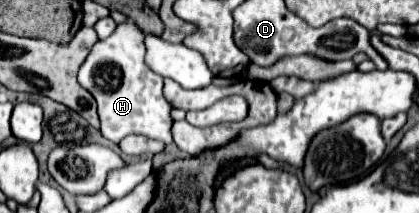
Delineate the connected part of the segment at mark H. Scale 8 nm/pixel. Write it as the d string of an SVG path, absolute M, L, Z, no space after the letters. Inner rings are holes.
M133 21L117 25L117 31L105 39L97 41L79 67L79 83L85 87L99 105L101 133L119 143L127 135L145 135L171 143L171 105L163 95L163 77L153 73L145 63L145 35L137 29Z

